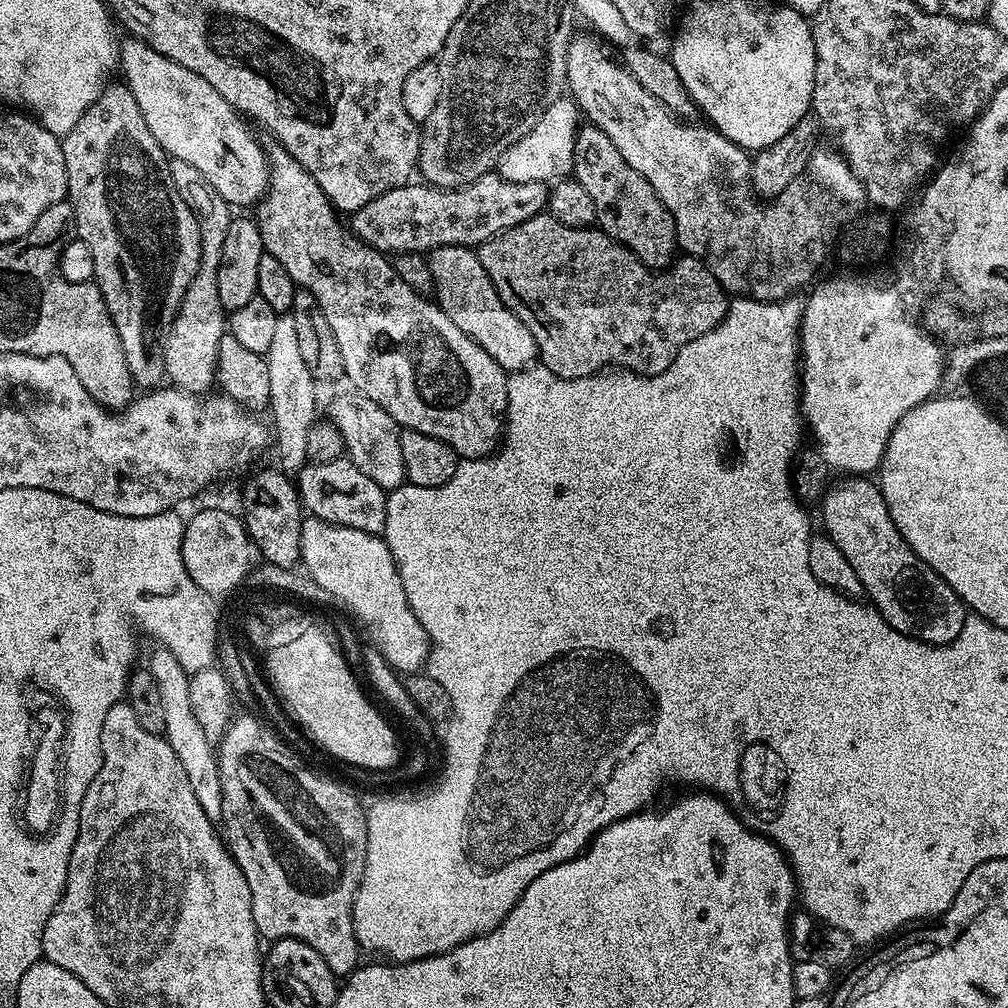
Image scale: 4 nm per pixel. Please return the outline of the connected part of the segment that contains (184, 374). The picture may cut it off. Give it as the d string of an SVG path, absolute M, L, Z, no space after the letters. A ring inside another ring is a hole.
M172 160L168 169L172 185L178 190L182 202L190 206L200 227L200 265L178 306L164 343L164 375L184 392L208 394L216 384L217 344L226 335L226 313L222 298L218 298L218 266L222 242L226 240L226 230L234 216L228 213L231 212L230 206L220 197L218 190L214 190L194 166Z

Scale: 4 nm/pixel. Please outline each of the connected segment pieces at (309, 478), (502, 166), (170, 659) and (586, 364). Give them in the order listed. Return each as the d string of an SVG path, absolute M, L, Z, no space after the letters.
M347 458L339 460L318 460L309 462L300 469L294 480L296 491L300 494L300 503L305 509L308 508L313 517L318 520L324 520L328 524L337 524L338 526L346 526L354 530L362 530L363 532L371 532L380 534L384 531L384 523L386 522L386 502L388 497L386 489L378 486L378 482L374 482L374 478L366 478L366 474L362 474L362 470L358 470L358 466L354 466L352 461Z
M561 98L550 102L546 110L534 122L534 130L526 134L526 138L518 138L506 154L502 154L498 165L499 175L505 176L510 182L555 182L561 178L567 177L572 170L574 162L574 146L576 145L576 132L582 123L582 113L576 107L576 101L571 98Z
M156 646L146 661L148 672L158 686L161 695L162 710L165 711L166 726L163 730L165 740L170 742L174 754L178 755L178 760L182 763L182 768L186 771L186 778L193 787L194 796L198 799L198 804L202 810L206 811L206 816L212 823L222 822L222 796L219 759L217 758L213 743L206 738L205 731L195 718L190 705L189 696L189 673L187 673L180 662L169 652L168 648Z
M551 214L535 216L518 226L507 228L506 231L491 236L479 245L478 255L486 274L490 274L490 282L494 282L494 290L498 290L498 298L502 298L505 306L524 323L526 330L530 330L530 334L534 334L539 363L563 380L594 376L611 368L627 370L642 376L658 374L662 370L666 370L670 366L670 362L674 362L678 350L682 350L682 346L686 346L686 342L714 330L728 313L729 293L725 292L724 287L718 282L718 278L714 278L711 270L697 256L681 255L679 259L668 265L666 271L655 272L646 267L629 248L618 244L612 236L607 236L599 226L590 228L566 226L562 222L558 222L558 218L554 218Z

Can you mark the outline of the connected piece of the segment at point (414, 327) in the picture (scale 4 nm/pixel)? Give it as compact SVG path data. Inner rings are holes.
M272 146L271 149L269 147L266 155L268 157L268 190L254 208L254 219L262 236L264 251L267 255L278 258L278 262L282 262L282 266L286 266L290 278L294 278L296 285L303 291L312 294L318 302L322 314L326 314L326 322L330 322L334 342L338 342L338 350L342 350L346 380L356 387L353 389L359 395L370 398L370 402L378 402L378 406L382 406L382 410L386 410L386 414L390 414L390 418L394 418L394 422L399 424L401 429L409 432L421 432L430 438L438 438L449 444L456 451L457 457L466 460L481 460L484 456L491 456L493 452L497 451L502 440L504 418L508 410L509 373L505 372L502 366L498 366L498 362L494 362L494 358L490 358L490 354L486 354L486 350L482 350L482 346L478 346L478 342L474 342L474 338L462 334L462 330L458 330L458 326L454 326L454 322L450 322L450 318L446 318L446 314L440 309L435 299L429 298L425 293L416 292L410 285L407 285L398 276L393 261L385 253L374 251L373 248L363 244L359 238L352 235L345 225L344 228L340 225L341 217L326 198L326 194L322 194L318 182L314 182L312 175L285 148Z

